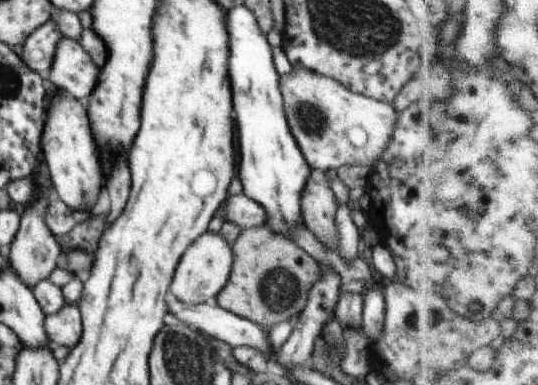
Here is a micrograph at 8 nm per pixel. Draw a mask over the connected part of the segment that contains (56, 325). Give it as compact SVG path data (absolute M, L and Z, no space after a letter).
M65 304L57 313L45 317L44 328L53 346L72 349L80 342L83 333L80 315L79 307Z

